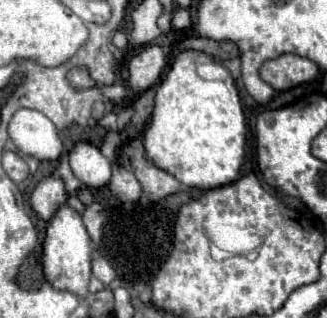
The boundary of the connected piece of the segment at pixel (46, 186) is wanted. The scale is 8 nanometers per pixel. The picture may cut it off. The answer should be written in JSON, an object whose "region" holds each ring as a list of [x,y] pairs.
{"region":[[[53,175],[41,179],[31,193],[31,207],[45,221],[49,221],[55,215],[55,211],[61,205],[65,205],[65,201],[67,201],[65,183],[63,179]]]}

